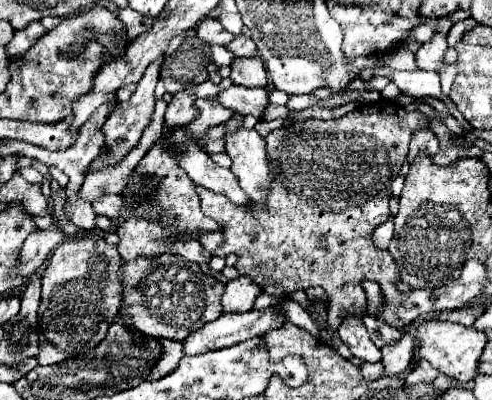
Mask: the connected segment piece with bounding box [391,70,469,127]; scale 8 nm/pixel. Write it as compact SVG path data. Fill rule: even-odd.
M393 70L391 81L401 89L402 94L409 95L414 98L431 96L441 100L445 104L448 104L449 115L454 117L461 127L469 126L469 123L464 121L464 117L457 110L453 101L442 93L440 77L436 72L423 70L413 72Z

